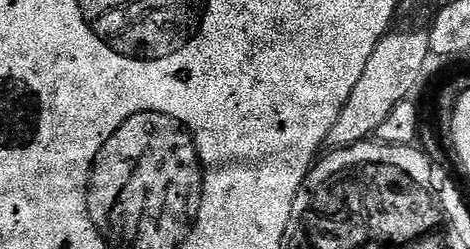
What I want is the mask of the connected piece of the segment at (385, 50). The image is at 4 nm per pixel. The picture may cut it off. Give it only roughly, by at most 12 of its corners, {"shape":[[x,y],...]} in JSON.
{"shape":[[425,28],[376,43],[331,150],[371,140],[431,60]]}

